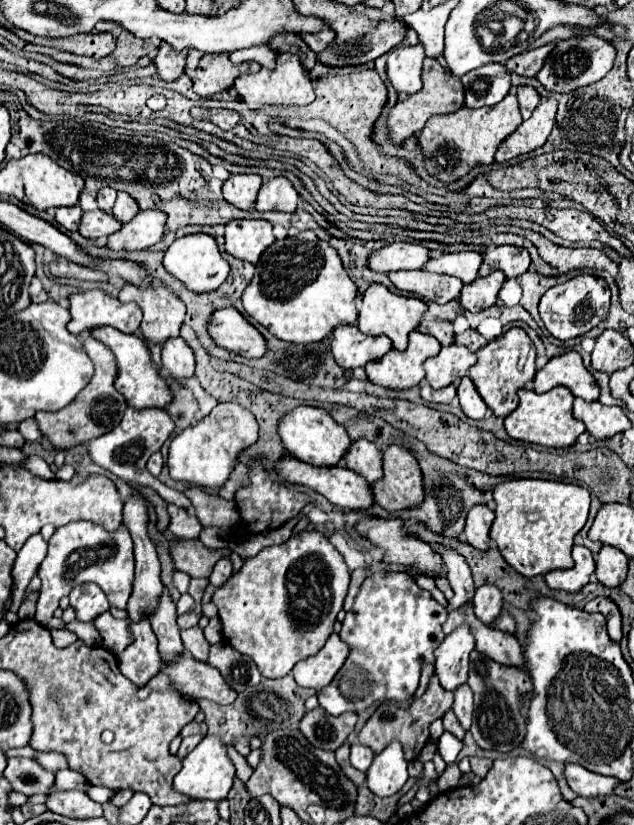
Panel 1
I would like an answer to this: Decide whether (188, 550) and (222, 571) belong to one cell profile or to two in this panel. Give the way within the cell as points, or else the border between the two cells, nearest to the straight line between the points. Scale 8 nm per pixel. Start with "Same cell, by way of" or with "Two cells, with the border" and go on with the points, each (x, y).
Two cells, with the border (208, 578), (211, 575), (211, 572), (213, 571), (215, 564), (220, 559), (224, 559), (224, 557), (229, 557)

